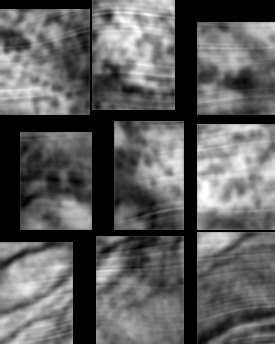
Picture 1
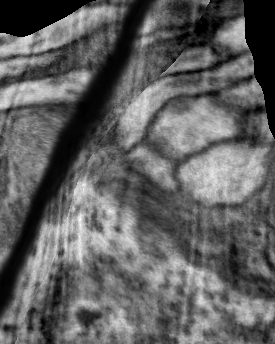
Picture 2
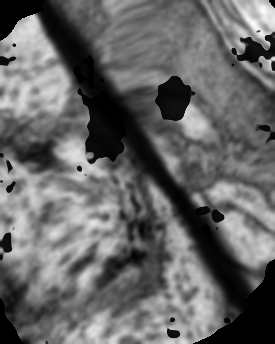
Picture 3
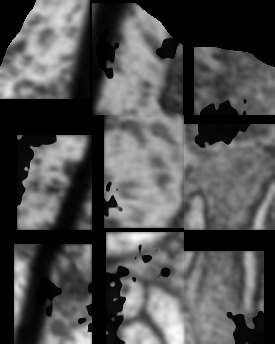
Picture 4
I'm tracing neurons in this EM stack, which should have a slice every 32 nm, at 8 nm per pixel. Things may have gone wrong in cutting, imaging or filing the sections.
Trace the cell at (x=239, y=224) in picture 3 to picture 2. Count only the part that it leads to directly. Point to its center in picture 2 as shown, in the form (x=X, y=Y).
(x=176, y=130)

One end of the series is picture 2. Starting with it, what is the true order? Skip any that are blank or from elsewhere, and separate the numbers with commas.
2, 4, 1, 3

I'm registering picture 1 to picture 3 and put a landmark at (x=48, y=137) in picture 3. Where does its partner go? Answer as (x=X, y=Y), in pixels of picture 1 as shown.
(x=254, y=98)

